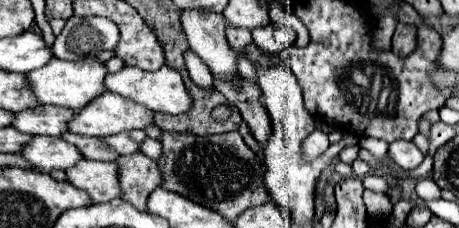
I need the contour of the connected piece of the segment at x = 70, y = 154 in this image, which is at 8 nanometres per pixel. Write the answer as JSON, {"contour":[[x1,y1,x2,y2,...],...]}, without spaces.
{"contour":[[34,136,32,144,24,146,22,156,40,172,66,170,76,166,84,158,78,148,64,142,62,138,52,136]]}

